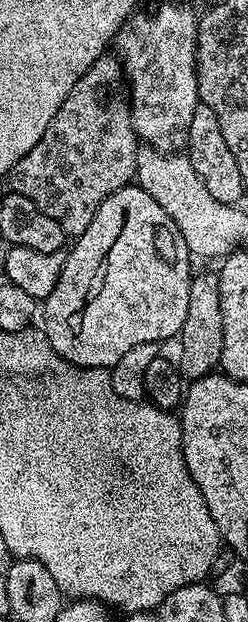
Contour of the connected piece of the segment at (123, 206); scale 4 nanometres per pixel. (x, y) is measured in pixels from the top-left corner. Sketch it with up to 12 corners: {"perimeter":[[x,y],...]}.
{"perimeter":[[139,185],[75,236],[42,330],[75,367],[175,340],[193,260]]}

